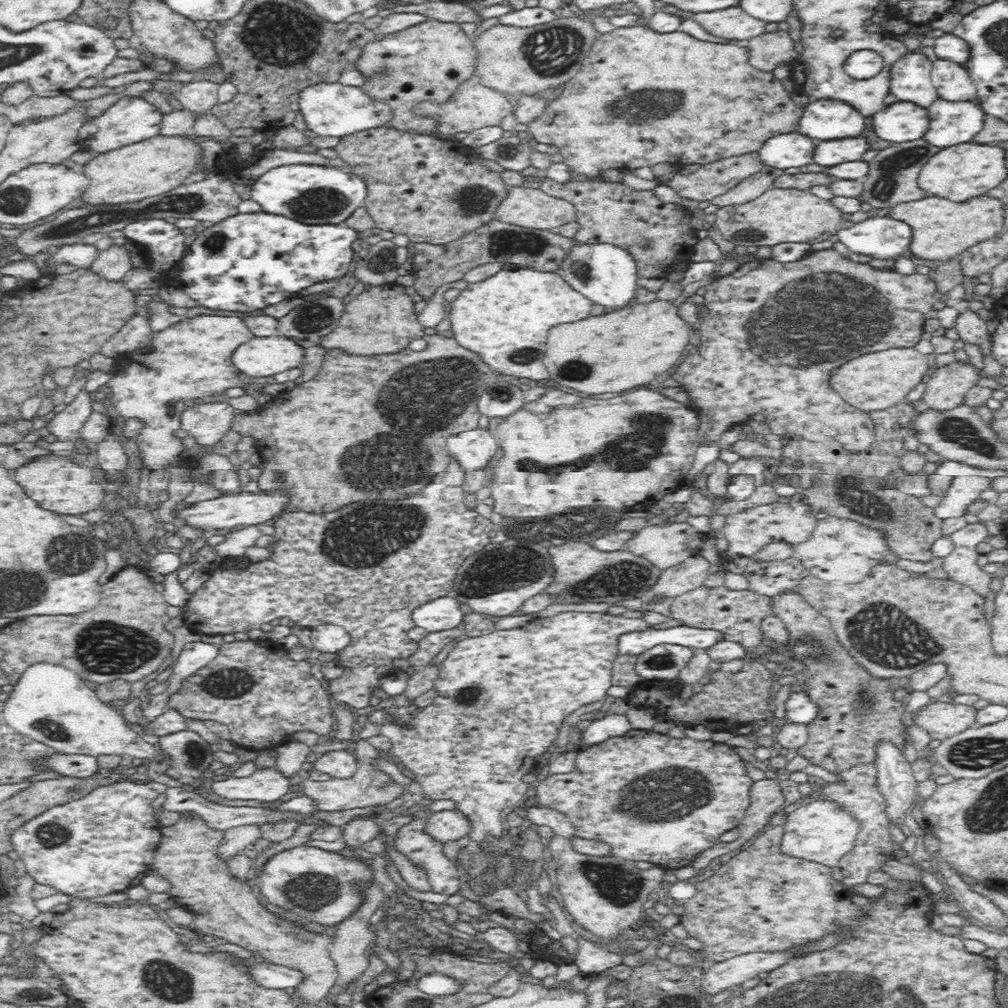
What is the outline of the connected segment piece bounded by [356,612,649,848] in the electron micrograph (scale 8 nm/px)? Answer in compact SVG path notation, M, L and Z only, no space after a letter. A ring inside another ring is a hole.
M560 612L560 614L554 614L554 616L550 616L550 618L536 618L536 619L528 619L526 624L522 626L521 628L516 628L513 630L495 630L494 632L491 632L486 635L478 636L478 637L467 637L465 639L462 639L456 644L454 644L452 650L448 653L448 657L441 663L440 668L440 674L436 676L436 679L433 682L433 687L436 689L436 692L438 693L438 696L433 699L433 703L430 704L427 707L424 707L421 710L420 715L413 716L407 726L400 727L396 726L393 723L386 723L386 724L372 724L372 722L368 721L367 719L361 720L360 724L358 725L358 731L356 732L356 738L358 739L366 739L366 738L372 738L372 736L386 736L390 738L390 742L392 744L392 748L390 748L390 751L392 754L394 754L394 758L398 760L398 764L402 766L402 768L406 768L406 770L410 770L412 772L412 776L414 776L414 780L422 786L422 790L424 790L424 794L426 794L429 801L433 800L442 800L448 799L453 800L458 803L458 810L470 821L470 841L472 844L477 845L479 848L482 847L489 839L496 839L498 841L503 836L502 830L505 827L505 822L501 819L500 812L506 808L509 805L514 805L516 802L522 801L525 799L524 794L527 792L528 788L530 788L530 784L524 780L522 780L523 777L526 777L528 775L528 772L530 770L527 769L526 763L528 760L532 761L532 766L534 766L533 758L536 758L539 754L542 754L544 750L548 748L553 748L555 746L554 740L557 738L558 730L566 716L569 714L572 714L572 712L576 712L576 710L580 710L580 706L588 706L588 704L597 702L601 699L603 699L606 694L607 690L610 689L612 685L612 664L614 660L617 658L617 650L618 650L618 643L622 636L626 634L630 634L630 632L644 632L644 630L649 630L649 624L645 622L645 620L641 617L640 619L636 618L635 616L633 618L622 618L622 616L613 616L610 613L604 613L600 614L598 612Z

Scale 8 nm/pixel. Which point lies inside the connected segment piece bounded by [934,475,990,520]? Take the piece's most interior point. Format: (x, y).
(964, 490)

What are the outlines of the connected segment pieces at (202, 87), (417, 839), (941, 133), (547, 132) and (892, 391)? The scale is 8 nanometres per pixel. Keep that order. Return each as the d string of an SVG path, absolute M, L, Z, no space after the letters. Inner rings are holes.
M194 80L185 82L176 94L176 98L186 110L198 114L211 112L218 106L219 85L208 80Z
M424 815L402 826L395 836L396 849L426 869L432 892L450 896L459 891L458 867L442 852L443 844L423 833Z
M940 98L930 106L930 130L924 138L938 148L972 142L985 121L986 113L976 101L948 102Z
M640 25L615 28L597 36L588 57L582 60L580 71L568 82L562 96L550 102L546 112L528 125L527 132L537 143L555 147L575 177L589 178L612 169L632 171L660 162L702 164L690 174L673 174L666 185L682 198L709 201L715 209L750 202L772 188L772 182L784 174L779 168L766 166L758 151L774 136L798 132L803 108L794 104L772 73L758 72L748 66L748 54L742 46L700 42L684 32L656 34L650 27Z
M914 347L881 349L858 356L836 368L830 376L830 386L848 404L870 412L890 408L909 398L914 386L921 386L929 372L928 358Z

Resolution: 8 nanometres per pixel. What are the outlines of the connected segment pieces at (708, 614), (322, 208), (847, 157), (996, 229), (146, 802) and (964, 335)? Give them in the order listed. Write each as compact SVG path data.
M698 587L670 600L669 619L679 620L684 625L702 630L717 630L724 633L724 640L736 642L743 647L758 646L763 632L760 623L772 615L769 596L756 594L750 589L728 590L722 587Z
M290 164L272 168L249 188L251 200L268 212L290 216L302 224L340 224L365 205L367 186L346 169L318 164Z
M842 138L842 140L828 140L820 142L815 148L814 162L822 166L834 166L842 162L862 160L862 154L870 150L864 138Z
M976 196L966 202L950 202L944 198L924 198L918 202L906 202L892 206L890 219L902 220L914 230L912 252L924 260L948 261L956 258L970 246L1003 233L1004 204L990 196Z
M150 780L146 784L112 782L76 800L54 805L30 817L30 820L24 821L10 832L11 850L14 850L26 865L27 874L36 883L43 884L47 891L90 899L132 888L132 885L138 884L146 870L152 870L152 850L158 846L160 838L160 823L154 817L152 807L152 802L156 798L150 796L154 790L160 790L160 784L156 780Z
M968 308L960 310L953 323L963 343L973 343L980 348L984 356L991 356L990 341L984 314Z

